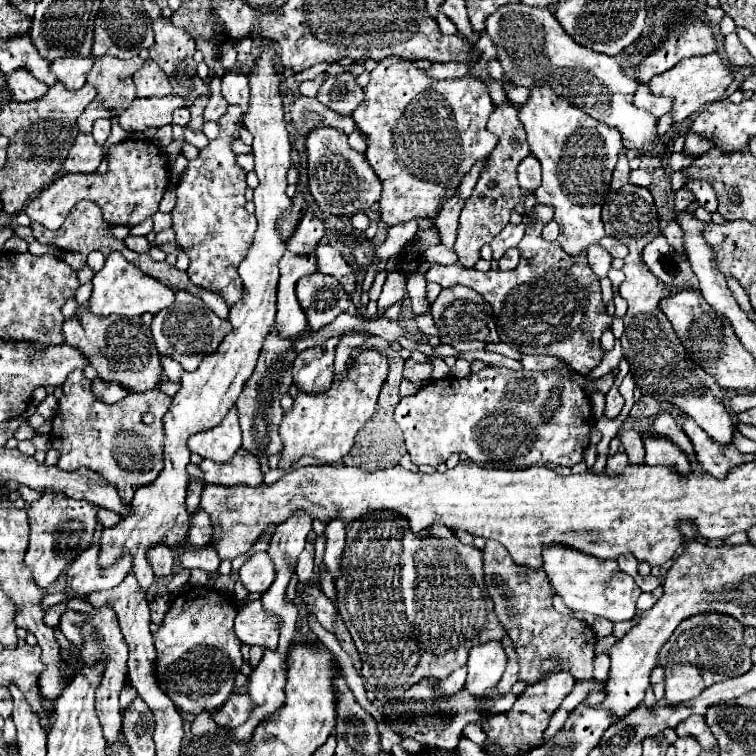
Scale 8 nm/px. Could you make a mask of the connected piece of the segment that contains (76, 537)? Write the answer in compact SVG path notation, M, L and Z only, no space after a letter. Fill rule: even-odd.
M46 490L40 500L36 500L30 510L30 546L26 552L26 566L32 572L36 586L46 590L62 570L66 570L86 548L90 548L96 530L96 506L86 500L74 500L62 492Z

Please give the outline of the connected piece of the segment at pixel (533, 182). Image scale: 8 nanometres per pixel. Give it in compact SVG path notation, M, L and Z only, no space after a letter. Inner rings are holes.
M526 156L518 164L518 182L524 190L534 192L540 186L540 162L534 156Z

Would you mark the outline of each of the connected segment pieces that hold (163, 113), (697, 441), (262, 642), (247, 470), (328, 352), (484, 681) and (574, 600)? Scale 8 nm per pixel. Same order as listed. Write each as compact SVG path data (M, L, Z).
M166 96L166 98L136 98L130 108L126 108L116 122L128 132L144 132L148 128L160 128L172 122L172 112L184 106L180 96Z
M686 418L682 428L694 444L698 462L714 478L722 480L722 476L726 476L732 468L754 460L754 454L740 454L732 444L720 444L714 438L710 438L692 418Z
M260 600L246 602L238 608L238 616L234 620L234 632L240 642L250 646L262 646L274 650L278 646L276 620L268 616L260 604Z
M244 448L238 450L230 462L218 464L212 460L202 460L200 470L204 474L206 484L220 484L220 486L260 486L264 476L260 472L260 462L256 456L246 452Z
M332 338L324 342L322 346L306 348L300 352L294 360L294 384L304 394L324 394L332 380L332 362L334 362L334 350L336 350L338 338Z
M488 642L484 646L474 646L468 654L468 678L464 688L472 696L484 696L492 690L506 668L506 654L496 642Z
M546 544L544 552L544 572L550 580L552 590L562 596L564 604L570 610L582 610L594 616L608 618L612 622L632 620L636 612L636 600L640 596L640 588L634 578L618 568L616 560L600 560L596 556L584 554L576 548L568 548L566 544Z

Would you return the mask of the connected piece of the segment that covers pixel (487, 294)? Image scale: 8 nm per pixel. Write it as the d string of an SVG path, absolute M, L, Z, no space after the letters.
M538 204L534 208L536 222L526 230L520 242L520 264L510 272L466 270L460 264L440 266L430 264L426 282L436 282L442 288L464 284L476 290L494 310L500 342L510 344L522 354L550 354L570 364L580 374L590 374L602 360L600 352L588 352L588 336L600 340L604 328L612 324L602 304L600 280L592 272L586 252L580 256L566 254L558 242L542 240L542 228L552 220L552 210Z

